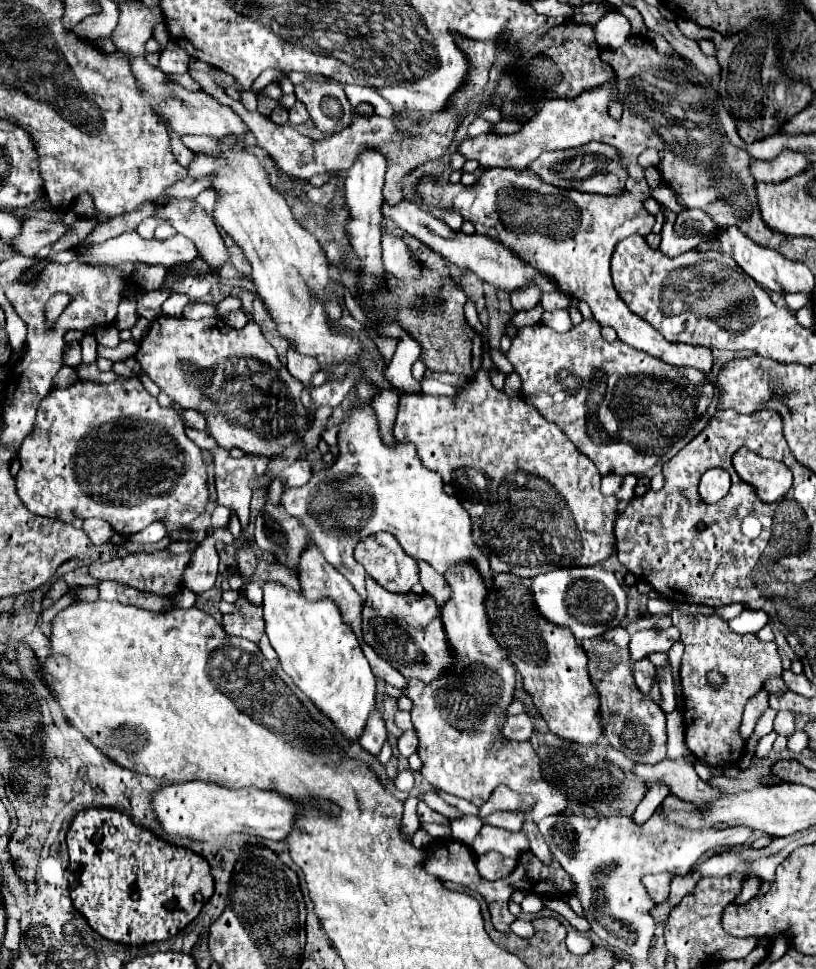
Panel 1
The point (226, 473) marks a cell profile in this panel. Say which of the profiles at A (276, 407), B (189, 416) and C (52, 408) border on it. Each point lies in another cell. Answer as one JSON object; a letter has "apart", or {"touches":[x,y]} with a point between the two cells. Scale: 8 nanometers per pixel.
{"A":{"touches":[216,440]},"B":{"touches":[194,427]},"C":{"touches":[191,439]}}

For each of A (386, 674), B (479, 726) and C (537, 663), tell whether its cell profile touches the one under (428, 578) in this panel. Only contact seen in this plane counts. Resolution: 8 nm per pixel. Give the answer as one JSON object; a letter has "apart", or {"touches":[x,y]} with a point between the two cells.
{"A":"apart","B":{"touches":[450,590]},"C":"apart"}

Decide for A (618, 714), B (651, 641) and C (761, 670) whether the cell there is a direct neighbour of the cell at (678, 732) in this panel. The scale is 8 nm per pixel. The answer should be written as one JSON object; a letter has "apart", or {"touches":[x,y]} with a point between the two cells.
{"A":{"touches":[666,735]},"B":"apart","C":{"touches":[684,724]}}

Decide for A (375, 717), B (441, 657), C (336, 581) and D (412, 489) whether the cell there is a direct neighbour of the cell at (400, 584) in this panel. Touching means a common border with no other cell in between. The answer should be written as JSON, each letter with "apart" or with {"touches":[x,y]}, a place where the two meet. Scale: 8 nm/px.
{"A":"apart","B":{"touches":[385,588]},"C":"apart","D":{"touches":[400,545]}}

